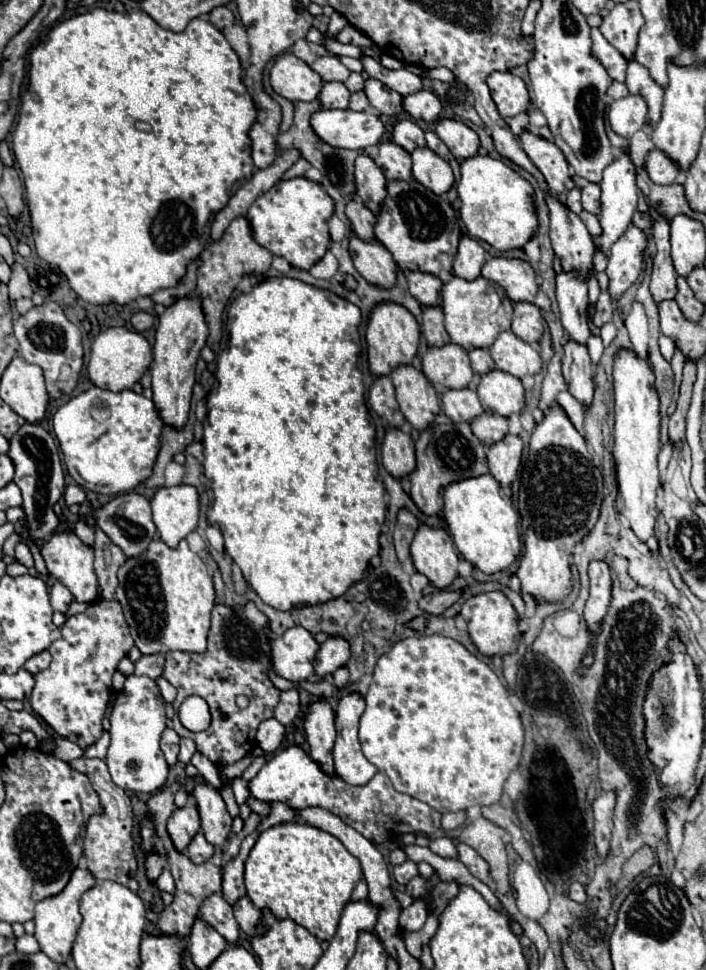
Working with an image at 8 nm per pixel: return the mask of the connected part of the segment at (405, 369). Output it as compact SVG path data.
M399 364L389 378L393 380L399 410L413 428L423 430L439 414L439 392L431 386L427 376L407 364Z

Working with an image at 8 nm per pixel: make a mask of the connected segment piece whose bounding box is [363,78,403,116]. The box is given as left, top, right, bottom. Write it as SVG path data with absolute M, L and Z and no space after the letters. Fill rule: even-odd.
M365 80L365 94L371 102L373 108L377 108L381 114L387 114L387 116L393 116L393 114L399 114L403 110L401 106L401 96L395 94L393 90L387 90L387 86L383 86L379 80Z

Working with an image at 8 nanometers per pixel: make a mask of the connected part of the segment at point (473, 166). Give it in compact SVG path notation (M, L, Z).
M479 154L463 160L457 192L461 198L461 220L465 222L469 234L485 240L493 248L523 248L525 242L535 234L537 216L533 206L533 188L505 162Z

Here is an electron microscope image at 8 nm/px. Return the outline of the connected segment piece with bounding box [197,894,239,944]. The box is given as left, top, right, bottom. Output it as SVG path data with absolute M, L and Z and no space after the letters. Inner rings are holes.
M209 894L201 902L197 918L207 922L209 926L213 926L231 944L239 938L239 924L235 922L233 908L219 894Z

